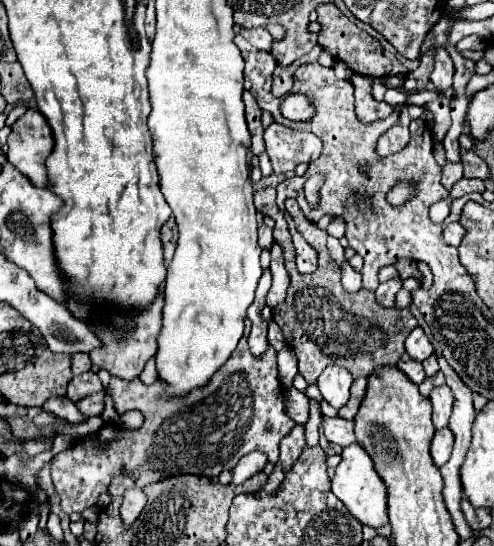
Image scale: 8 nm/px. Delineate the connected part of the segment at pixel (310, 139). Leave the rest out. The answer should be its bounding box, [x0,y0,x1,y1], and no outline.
[264,123,322,173]

